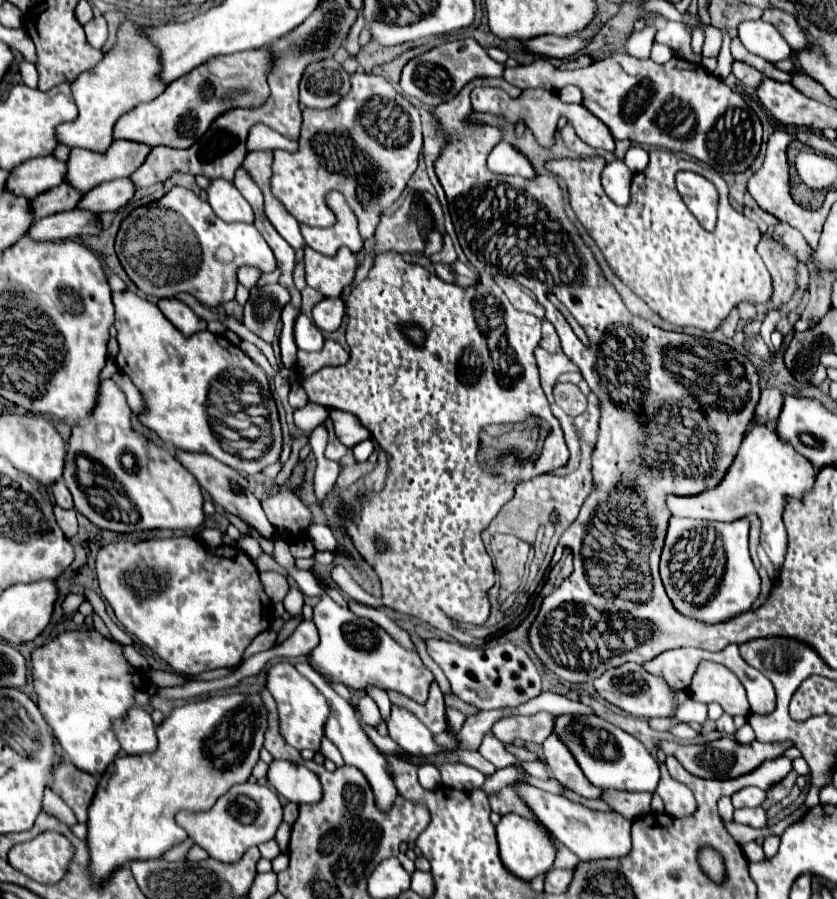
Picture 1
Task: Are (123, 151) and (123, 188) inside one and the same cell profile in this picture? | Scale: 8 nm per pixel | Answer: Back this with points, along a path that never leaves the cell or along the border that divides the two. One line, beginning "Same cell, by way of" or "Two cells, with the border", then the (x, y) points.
Two cells, with the border (84, 193), (87, 193), (89, 190), (95, 189), (95, 186), (99, 186), (99, 184), (102, 184), (103, 182), (118, 180), (119, 178), (131, 177)

